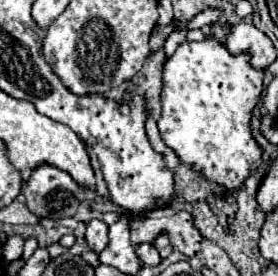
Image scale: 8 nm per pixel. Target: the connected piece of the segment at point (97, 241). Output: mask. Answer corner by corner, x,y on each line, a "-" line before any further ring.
91,219
87,223
87,233
85,233
85,241
87,245
95,251
101,253
107,245
107,223
99,221
99,219

